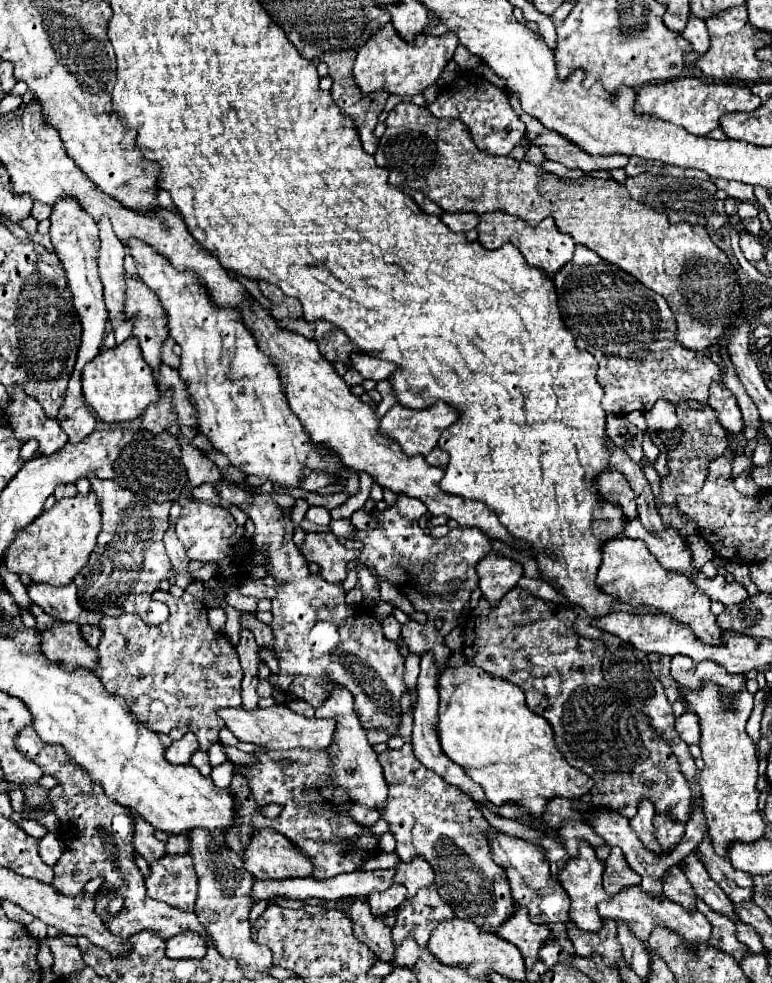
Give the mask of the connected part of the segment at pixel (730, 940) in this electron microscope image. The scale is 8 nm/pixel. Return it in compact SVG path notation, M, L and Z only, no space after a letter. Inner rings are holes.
M697 897L697 909L709 919L711 923L711 945L721 947L721 951L733 955L737 961L743 961L743 955L747 953L747 947L735 939L735 923L731 919L725 919L723 915L717 915Z

